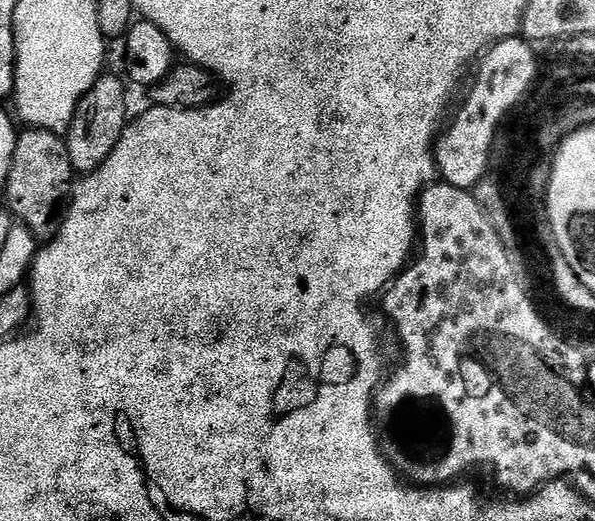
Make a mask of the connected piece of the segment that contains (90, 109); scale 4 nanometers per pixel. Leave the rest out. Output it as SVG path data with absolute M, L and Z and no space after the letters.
M98 77L91 90L79 101L74 118L64 137L70 162L79 175L93 174L108 160L112 148L126 131L128 117L126 118L126 86L118 78Z

